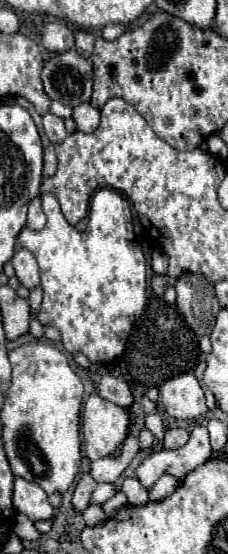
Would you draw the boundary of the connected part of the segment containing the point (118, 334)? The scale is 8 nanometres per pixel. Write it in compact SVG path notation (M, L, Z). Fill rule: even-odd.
M112 188L98 190L92 198L90 222L84 232L76 232L76 228L66 222L60 212L60 204L52 194L42 196L42 210L48 218L46 226L42 230L24 226L16 240L16 248L30 250L40 264L44 298L38 320L44 326L60 330L66 352L82 352L94 364L114 364L124 354L130 330L146 306L146 258L134 236L130 202Z

